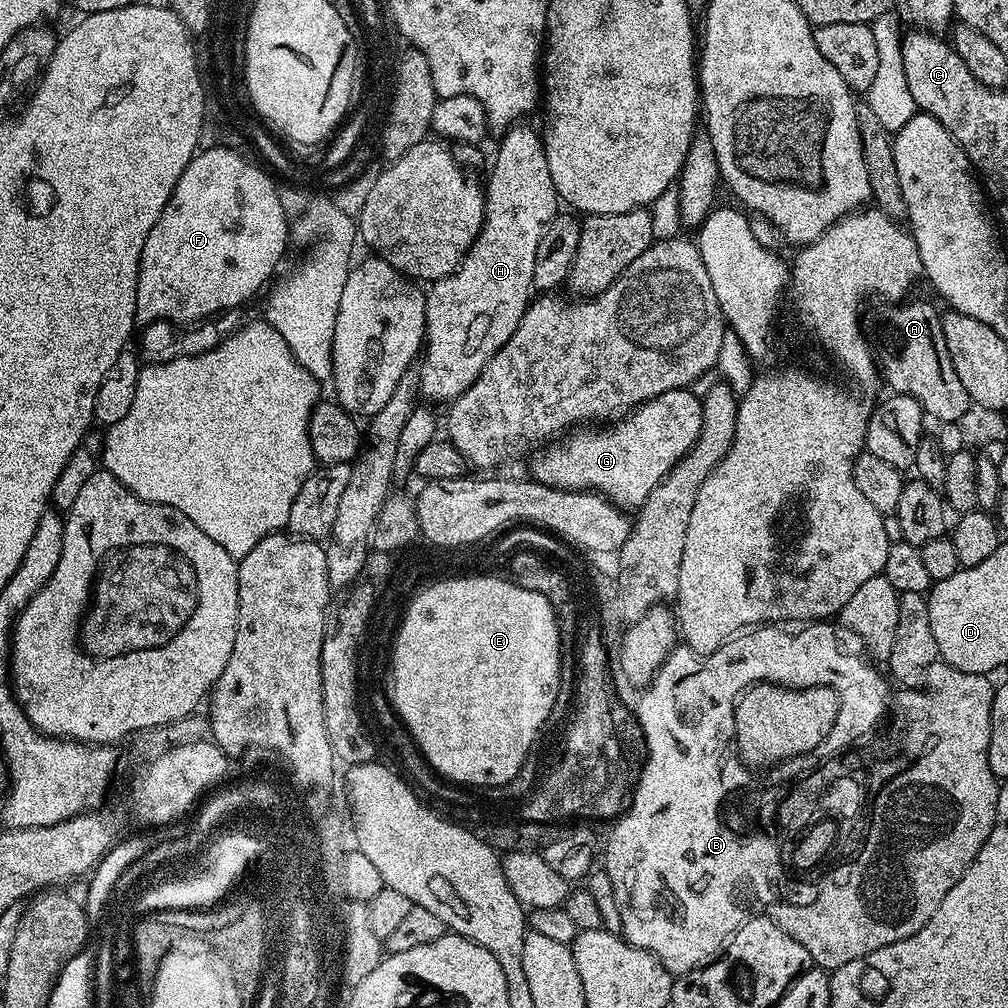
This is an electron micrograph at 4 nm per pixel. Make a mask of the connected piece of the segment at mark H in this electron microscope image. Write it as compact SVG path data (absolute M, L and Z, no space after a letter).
M517 122L503 133L504 141L496 152L496 161L484 188L484 225L471 250L455 272L435 281L429 287L432 289L427 289L424 298L424 343L422 359L418 364L418 392L423 399L425 396L428 400L451 402L470 390L478 374L482 374L486 362L490 362L496 351L510 342L510 334L518 330L518 322L522 322L528 305L534 299L532 279L538 242L542 242L546 226L550 226L561 211L562 201L556 194L554 178L550 178L550 162L546 162L541 133L524 123L528 122Z

